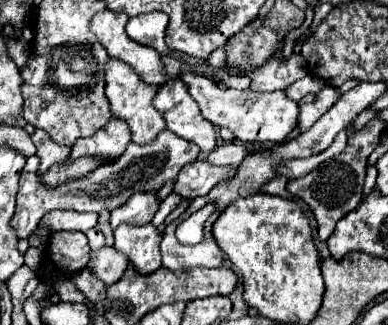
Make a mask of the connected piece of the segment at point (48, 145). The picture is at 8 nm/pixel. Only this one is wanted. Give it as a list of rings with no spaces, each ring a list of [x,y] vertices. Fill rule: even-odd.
[[[37,128],[37,130],[33,132],[33,136],[31,136],[31,138],[33,138],[35,146],[37,146],[37,156],[41,158],[39,174],[45,174],[53,164],[63,164],[63,162],[69,158],[71,148],[69,148],[69,146],[61,146],[61,144],[57,144],[57,142],[53,142],[53,140],[51,140],[51,136],[49,136],[45,130]]]

